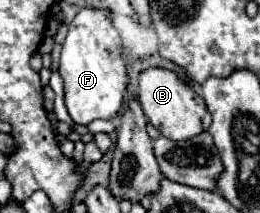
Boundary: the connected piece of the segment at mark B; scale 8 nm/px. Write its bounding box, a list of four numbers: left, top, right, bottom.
[137,68,205,140]

